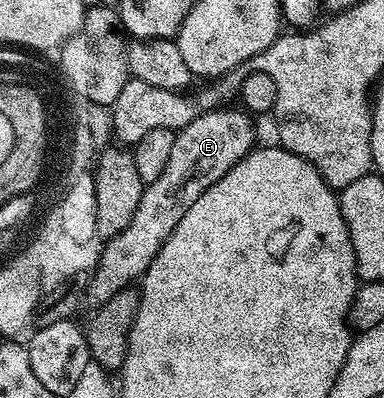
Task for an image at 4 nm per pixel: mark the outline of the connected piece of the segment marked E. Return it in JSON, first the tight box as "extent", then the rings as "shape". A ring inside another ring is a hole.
{"extent":[83,108,254,307],"shape":[[[233,108],[208,110],[176,131],[177,139],[171,147],[167,168],[163,168],[159,180],[146,185],[139,206],[135,208],[135,216],[131,216],[131,224],[102,245],[105,247],[97,258],[97,267],[89,278],[89,287],[83,290],[84,301],[90,302],[90,307],[101,306],[111,300],[115,292],[132,287],[144,276],[159,248],[163,248],[167,236],[171,236],[175,224],[183,220],[183,212],[187,212],[187,208],[191,208],[191,204],[195,204],[195,200],[199,200],[199,196],[203,196],[211,184],[231,172],[231,168],[235,168],[235,164],[239,164],[239,160],[254,149],[254,119],[244,109],[229,109]]]}

